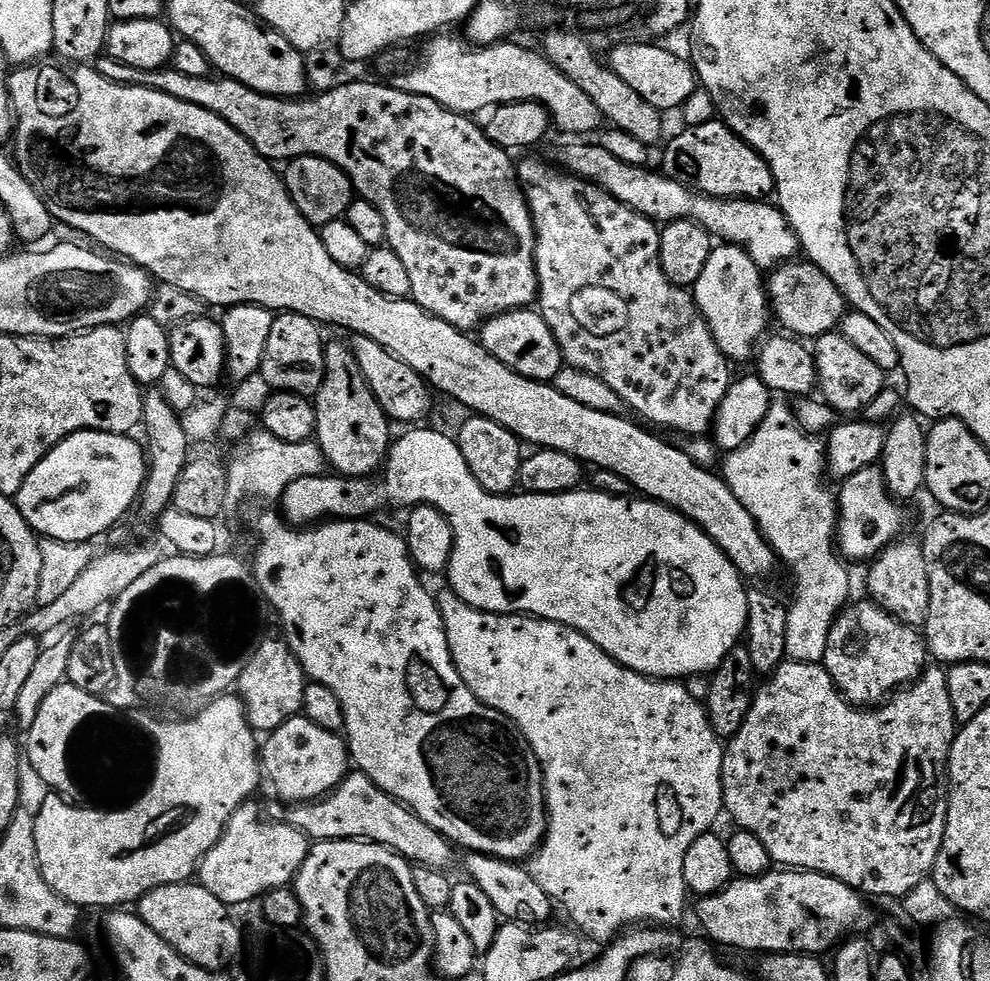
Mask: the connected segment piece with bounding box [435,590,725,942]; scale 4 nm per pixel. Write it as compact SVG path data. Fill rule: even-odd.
M454 590L437 591L435 598L446 630L448 655L452 658L452 665L458 670L468 689L486 707L498 710L519 728L520 733L524 735L534 754L539 758L541 768L544 769L548 831L544 833L540 847L536 849L530 860L530 871L534 882L538 882L538 886L542 886L542 890L546 890L548 897L559 907L561 904L568 911L569 918L592 940L611 941L625 926L636 926L641 922L647 922L652 926L672 926L675 920L682 919L684 903L690 899L684 877L686 854L699 836L705 835L711 829L708 827L719 818L720 812L722 816L725 811L722 782L725 745L710 726L705 705L701 701L699 704L683 688L685 686L683 683L653 680L623 668L613 656L607 656L593 640L573 628L519 614L483 612L481 608L467 604Z

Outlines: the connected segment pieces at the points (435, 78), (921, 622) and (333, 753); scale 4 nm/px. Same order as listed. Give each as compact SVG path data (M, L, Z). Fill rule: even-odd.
M436 34L427 41L424 53L420 56L420 61L413 68L408 68L401 74L397 80L394 80L395 87L401 88L404 92L418 94L426 98L434 98L442 106L446 106L451 112L463 112L465 114L477 114L476 112L487 113L489 110L495 110L502 104L517 104L518 102L534 102L542 105L549 114L551 123L556 124L564 132L569 132L569 137L584 138L587 132L601 131L602 117L598 106L586 98L566 74L562 74L552 65L552 61L539 51L531 52L528 48L523 48L516 42L501 42L498 44L486 44L477 46L469 44L463 39L452 34Z
M893 539L892 543L871 561L872 569L868 572L868 592L871 603L876 604L884 612L889 612L895 620L903 624L924 626L928 622L930 610L930 578L928 577L928 558L924 554L924 545L919 539Z
M293 716L278 726L262 744L262 772L272 779L272 788L289 805L315 802L342 783L350 771L347 743L337 733L314 726L307 716Z

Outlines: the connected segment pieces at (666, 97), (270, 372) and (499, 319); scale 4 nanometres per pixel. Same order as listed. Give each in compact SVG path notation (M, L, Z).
M648 42L652 44L620 44L613 50L609 56L606 56L606 63L609 68L614 70L614 74L618 74L618 78L622 78L622 82L626 82L637 94L642 94L642 98L646 98L646 102L650 102L650 106L661 110L667 108L680 108L692 95L695 94L696 88L698 92L698 77L696 69L692 67L687 59L684 60L680 56L675 56L672 52L667 52L664 48L659 48L659 43Z
M285 312L277 315L270 329L270 338L266 341L264 361L262 361L258 373L259 379L264 379L269 384L269 389L278 392L293 392L299 396L315 397L324 381L324 349L326 340L320 337L320 332L322 332L321 325L302 314Z
M536 310L504 312L500 316L485 319L478 332L478 340L491 356L498 358L498 362L531 380L555 381L556 375L566 364L560 343Z

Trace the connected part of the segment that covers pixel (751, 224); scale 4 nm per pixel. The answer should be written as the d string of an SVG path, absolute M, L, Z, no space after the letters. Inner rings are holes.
M568 143L572 144L566 145L557 154L555 163L573 176L579 176L589 184L597 184L599 188L609 192L619 204L631 208L637 216L644 216L647 220L659 222L661 225L671 224L673 220L695 220L706 231L711 232L717 241L744 249L761 270L775 269L791 261L795 257L792 255L798 252L796 233L789 227L784 213L775 203L702 196L659 171L651 172L651 167L627 164L614 158L610 150L600 147L597 143Z

